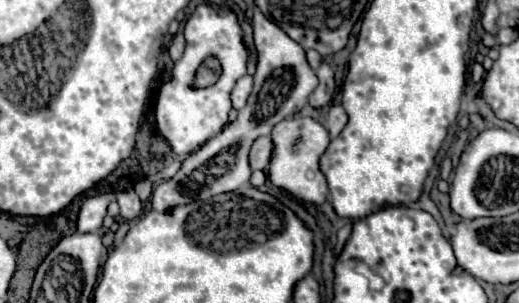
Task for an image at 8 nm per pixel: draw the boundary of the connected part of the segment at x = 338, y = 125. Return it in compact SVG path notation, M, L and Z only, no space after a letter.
M331 106L327 120L325 120L325 126L327 126L331 138L335 138L345 128L345 124L347 124L347 112L343 110L343 106Z

